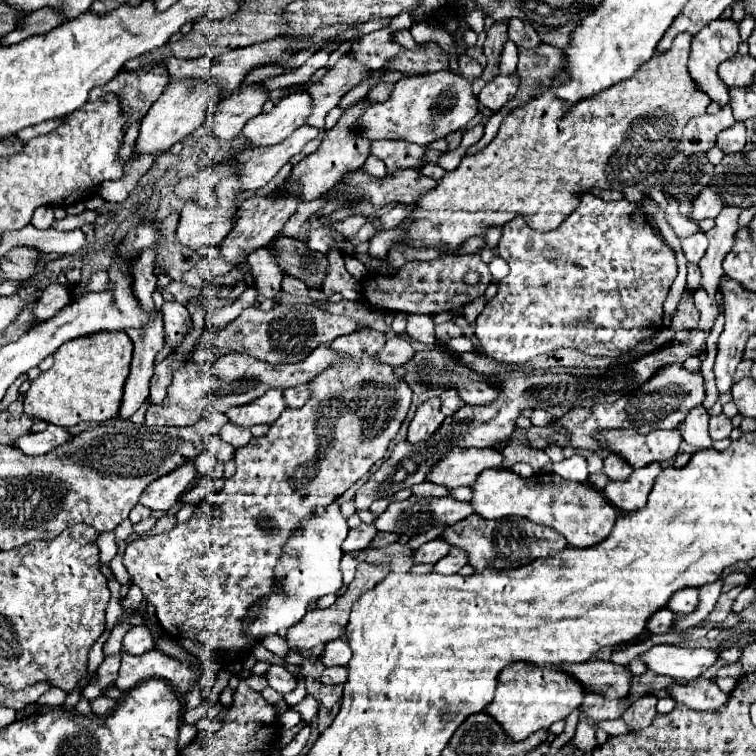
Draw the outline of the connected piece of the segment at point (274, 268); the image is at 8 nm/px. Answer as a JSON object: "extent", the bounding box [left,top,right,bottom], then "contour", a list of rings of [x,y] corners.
{"extent":[248,248,282,300],"contour":[[[260,248],[258,252],[252,252],[248,256],[248,266],[250,266],[250,274],[254,278],[254,286],[258,294],[270,300],[276,298],[276,294],[280,292],[282,270],[274,260],[274,252],[270,248]]]}

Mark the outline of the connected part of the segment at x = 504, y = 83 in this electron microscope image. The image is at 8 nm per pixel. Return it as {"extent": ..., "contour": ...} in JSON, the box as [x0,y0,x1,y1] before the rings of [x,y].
{"extent":[478,76,518,112],"contour":[[[496,76],[492,82],[488,82],[482,92],[478,94],[478,100],[492,112],[502,110],[518,90],[518,78],[514,76]]]}

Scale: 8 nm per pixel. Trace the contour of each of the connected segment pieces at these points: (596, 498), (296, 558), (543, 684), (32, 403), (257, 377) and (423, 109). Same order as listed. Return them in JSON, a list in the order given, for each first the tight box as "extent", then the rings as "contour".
[{"extent":[470,468,618,548],"contour":[[[488,468],[480,472],[476,482],[470,486],[474,496],[470,500],[476,514],[484,518],[506,518],[520,516],[536,524],[546,524],[566,536],[572,548],[590,548],[610,536],[610,530],[618,518],[618,510],[586,482],[570,482],[558,474],[536,474],[528,480],[512,474],[510,470]]]},{"extent":[244,504,348,640],"contour":[[[330,504],[322,518],[310,518],[304,522],[304,528],[292,532],[280,560],[276,574],[282,584],[280,594],[270,594],[268,600],[262,600],[250,610],[250,618],[244,620],[250,628],[252,638],[262,640],[268,634],[276,634],[280,628],[290,628],[300,622],[308,610],[308,602],[326,594],[336,594],[342,588],[342,542],[348,536],[348,524],[340,514],[338,504]]]},{"extent":[486,664,584,742],"contour":[[[510,664],[510,668],[498,676],[496,696],[486,706],[486,714],[504,728],[504,734],[510,740],[520,742],[532,732],[546,730],[550,724],[568,718],[568,714],[582,704],[584,694],[584,688],[572,676],[558,672],[558,668],[530,668],[528,664]]]},{"extent":[24,332,132,426],"contour":[[[98,332],[94,336],[68,340],[54,352],[54,366],[46,372],[40,372],[40,376],[32,380],[24,396],[24,412],[30,418],[40,418],[56,426],[76,426],[80,422],[112,420],[122,400],[122,384],[130,372],[130,360],[132,360],[132,340],[128,338],[126,332],[110,332],[110,334]]]},{"extent":[146,344,338,426],"contour":[[[328,344],[318,346],[304,362],[298,364],[266,364],[244,352],[230,352],[218,356],[210,364],[186,362],[172,374],[172,382],[166,388],[162,404],[152,404],[146,412],[146,426],[192,426],[202,418],[204,410],[226,412],[232,406],[244,406],[266,394],[270,388],[292,388],[310,382],[330,364],[338,362],[338,352],[330,352]]]},{"extent":[356,70,478,146],"contour":[[[450,70],[434,72],[430,76],[416,76],[414,80],[402,78],[394,84],[388,100],[370,104],[366,112],[356,120],[356,132],[368,140],[404,140],[418,146],[428,146],[438,138],[462,130],[478,112],[478,100],[472,94],[472,86],[466,78],[452,74]]]}]

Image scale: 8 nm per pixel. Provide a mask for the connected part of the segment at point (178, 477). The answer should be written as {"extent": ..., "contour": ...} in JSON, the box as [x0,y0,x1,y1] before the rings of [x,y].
{"extent":[138,462,198,512],"contour":[[[194,462],[182,464],[182,468],[176,468],[174,472],[162,476],[162,480],[154,480],[154,484],[150,484],[150,488],[146,488],[146,492],[142,492],[138,502],[154,512],[156,510],[166,512],[182,498],[186,488],[190,488],[194,484],[196,476],[198,474],[194,468]]]}

